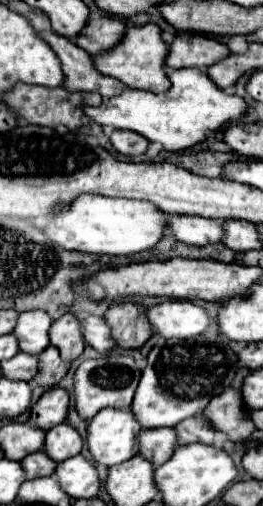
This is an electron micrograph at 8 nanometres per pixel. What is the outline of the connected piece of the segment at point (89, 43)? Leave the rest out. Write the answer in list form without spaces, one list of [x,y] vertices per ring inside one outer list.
[[[89,16],[85,28],[75,36],[75,44],[93,56],[115,46],[121,40],[123,32],[125,24],[117,16]]]

